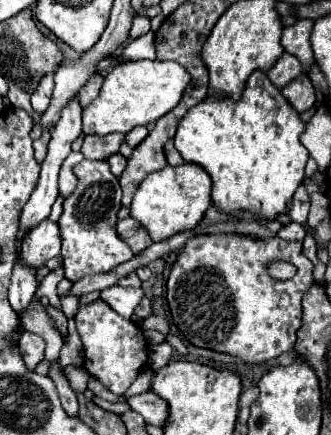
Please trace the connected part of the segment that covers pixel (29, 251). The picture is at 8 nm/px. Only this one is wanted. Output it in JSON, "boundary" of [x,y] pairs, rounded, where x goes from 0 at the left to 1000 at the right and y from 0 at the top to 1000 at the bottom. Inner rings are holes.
{"boundary":[[[136,503],[118,517],[94,522],[69,540],[69,572],[63,572],[63,605],[100,618],[112,637],[112,618],[136,614],[136,605],[172,591],[184,577],[184,531],[178,517]]]}

